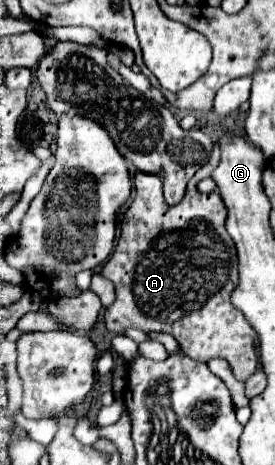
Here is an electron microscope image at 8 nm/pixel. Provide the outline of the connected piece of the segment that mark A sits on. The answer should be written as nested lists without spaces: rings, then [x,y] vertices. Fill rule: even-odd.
[[[136,173],[134,177],[134,187],[136,187],[136,195],[134,195],[134,201],[130,203],[130,207],[124,211],[122,219],[120,219],[120,239],[118,239],[118,245],[116,245],[116,251],[112,253],[112,257],[108,259],[108,263],[102,267],[100,275],[110,279],[114,283],[114,289],[116,289],[116,301],[106,309],[106,315],[104,315],[104,321],[106,321],[106,329],[114,335],[124,335],[126,329],[130,327],[136,327],[136,329],[142,329],[142,331],[154,331],[154,333],[170,333],[182,347],[182,351],[190,357],[190,359],[196,359],[196,361],[208,361],[212,357],[222,357],[228,361],[234,377],[238,381],[246,381],[256,369],[258,369],[258,355],[256,355],[256,331],[250,327],[250,323],[246,323],[244,315],[232,307],[230,303],[230,295],[234,291],[234,287],[238,285],[238,255],[236,255],[236,247],[234,247],[234,241],[232,237],[226,233],[226,205],[222,201],[222,197],[218,193],[200,193],[196,189],[196,183],[188,183],[186,187],[186,195],[184,199],[178,203],[178,205],[168,205],[164,201],[164,195],[162,195],[162,181],[156,177],[156,175],[148,175],[148,173]]]

